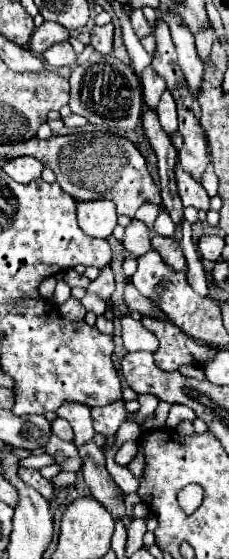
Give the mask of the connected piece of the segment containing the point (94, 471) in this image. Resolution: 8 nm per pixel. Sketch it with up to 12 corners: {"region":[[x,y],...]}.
{"region":[[94,440],[78,446],[92,496],[114,516],[126,516],[122,490],[104,466]]}

